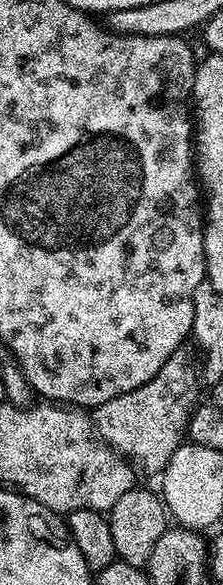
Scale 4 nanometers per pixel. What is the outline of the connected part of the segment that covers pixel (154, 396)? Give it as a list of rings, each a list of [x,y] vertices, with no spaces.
[[[169,361],[147,384],[140,385],[139,388],[124,393],[123,396],[117,396],[114,400],[105,401],[102,405],[94,407],[91,417],[100,441],[112,446],[122,455],[130,454],[131,457],[138,458],[149,470],[164,471],[171,456],[175,456],[177,449],[186,441],[189,421],[200,401],[198,399],[199,384],[201,385],[198,371],[196,374],[191,365],[176,366],[176,361]]]

